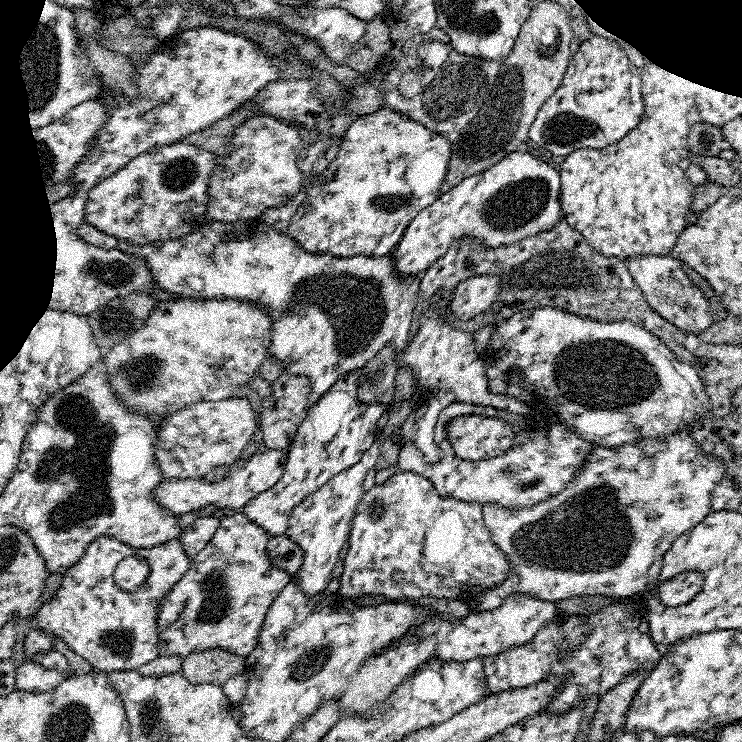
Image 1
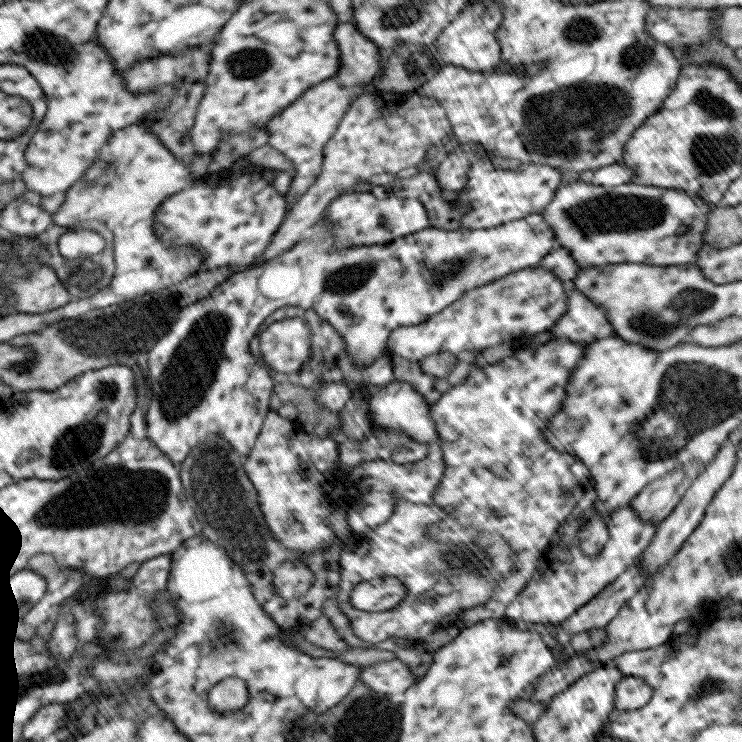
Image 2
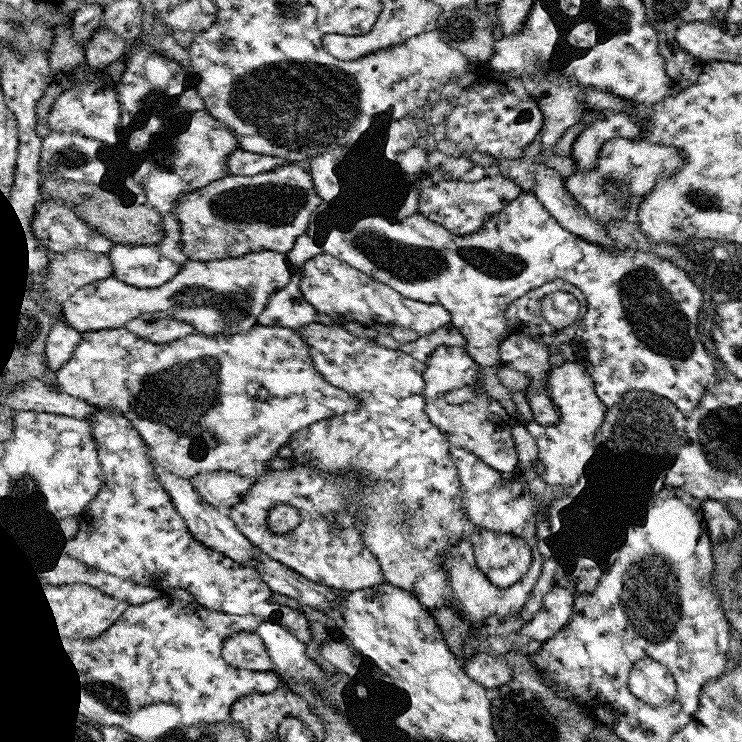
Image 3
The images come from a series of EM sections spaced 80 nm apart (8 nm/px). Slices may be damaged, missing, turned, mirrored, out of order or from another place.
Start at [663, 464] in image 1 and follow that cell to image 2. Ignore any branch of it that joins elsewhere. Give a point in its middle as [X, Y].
[444, 577]

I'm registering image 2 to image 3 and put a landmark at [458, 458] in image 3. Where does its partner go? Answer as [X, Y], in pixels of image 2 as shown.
[415, 517]

